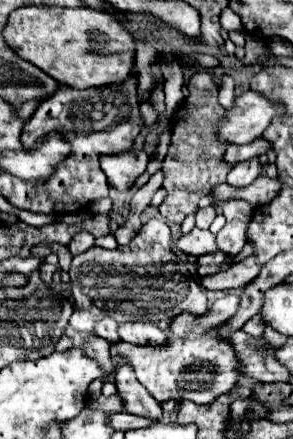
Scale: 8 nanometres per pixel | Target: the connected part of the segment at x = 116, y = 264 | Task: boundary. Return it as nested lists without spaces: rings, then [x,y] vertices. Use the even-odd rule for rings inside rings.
[[[153,218],[147,224],[143,224],[137,236],[127,246],[119,246],[117,250],[93,246],[73,256],[69,276],[73,284],[73,300],[77,312],[71,316],[69,324],[75,330],[93,333],[95,322],[101,316],[111,316],[115,320],[163,318],[171,322],[171,318],[179,316],[181,312],[193,312],[201,316],[209,310],[209,302],[203,288],[191,274],[185,274],[187,266],[181,264],[177,254],[173,252],[169,226],[165,222],[155,222],[157,220]],[[137,266],[153,266],[153,270],[147,268],[143,272],[135,272]]]

